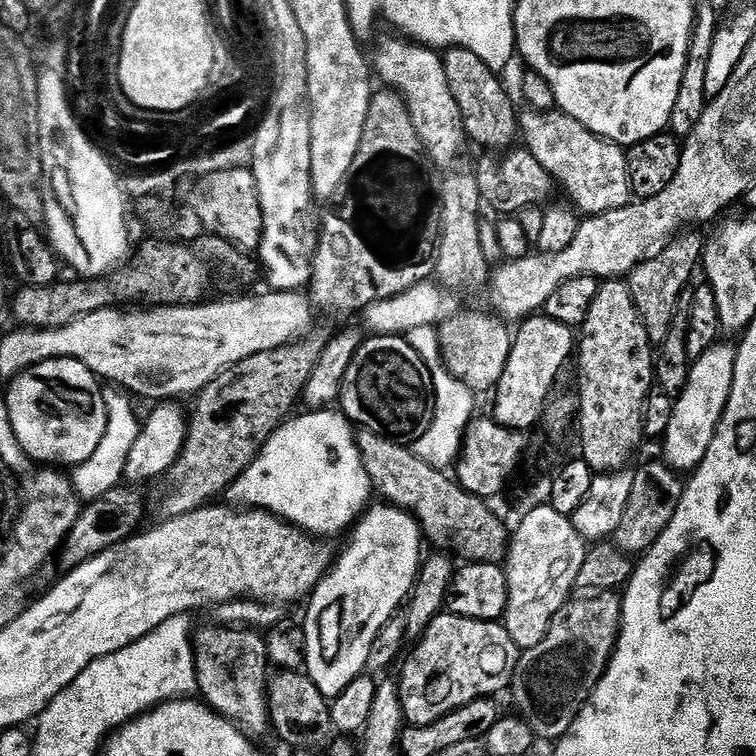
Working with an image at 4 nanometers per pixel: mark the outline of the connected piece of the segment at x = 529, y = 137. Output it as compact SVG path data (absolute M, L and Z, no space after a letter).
M528 110L525 113L522 116L523 143L534 154L534 158L542 162L546 171L568 187L576 198L575 207L581 213L600 216L603 212L618 210L632 203L634 197L628 173L628 153L621 145L612 140L604 140L582 126L582 122L570 118L570 114L559 110Z

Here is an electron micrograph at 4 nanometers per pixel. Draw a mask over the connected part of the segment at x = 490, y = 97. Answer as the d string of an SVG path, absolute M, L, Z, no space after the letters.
M453 46L443 53L443 58L450 90L464 119L465 133L488 148L504 150L515 145L518 140L518 112L516 116L516 108L500 81L501 77L492 72L490 66L486 66L486 62L482 62L482 58L478 58L478 54L469 48Z

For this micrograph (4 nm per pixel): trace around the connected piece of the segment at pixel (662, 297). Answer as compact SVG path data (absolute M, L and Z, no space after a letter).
M685 230L673 236L666 250L662 250L662 254L642 262L627 277L626 283L632 289L632 297L644 318L644 325L653 345L662 346L666 342L668 331L674 322L674 314L678 310L678 302L693 283L692 275L701 267L706 240L696 232L699 231Z

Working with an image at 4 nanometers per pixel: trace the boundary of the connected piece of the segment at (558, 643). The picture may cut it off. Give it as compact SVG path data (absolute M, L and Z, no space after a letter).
M616 592L588 594L583 598L569 599L552 620L546 638L542 638L538 646L527 649L521 655L514 681L516 704L521 708L519 711L526 717L528 724L535 729L537 737L544 739L545 736L551 742L556 742L572 729L616 652L616 640L620 637L620 622L623 619L624 601Z

